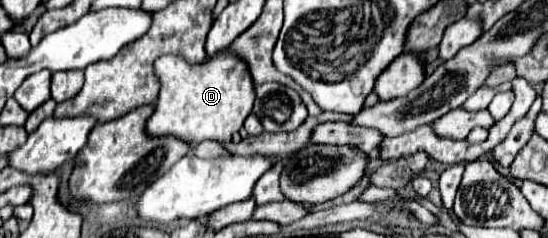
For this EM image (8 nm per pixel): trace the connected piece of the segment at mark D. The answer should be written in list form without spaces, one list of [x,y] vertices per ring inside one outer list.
[[[216,54],[202,64],[188,64],[180,56],[160,56],[154,62],[154,74],[160,80],[160,94],[154,114],[146,122],[146,132],[152,138],[174,136],[190,148],[204,140],[228,144],[252,112],[254,84],[246,64],[234,54]]]

